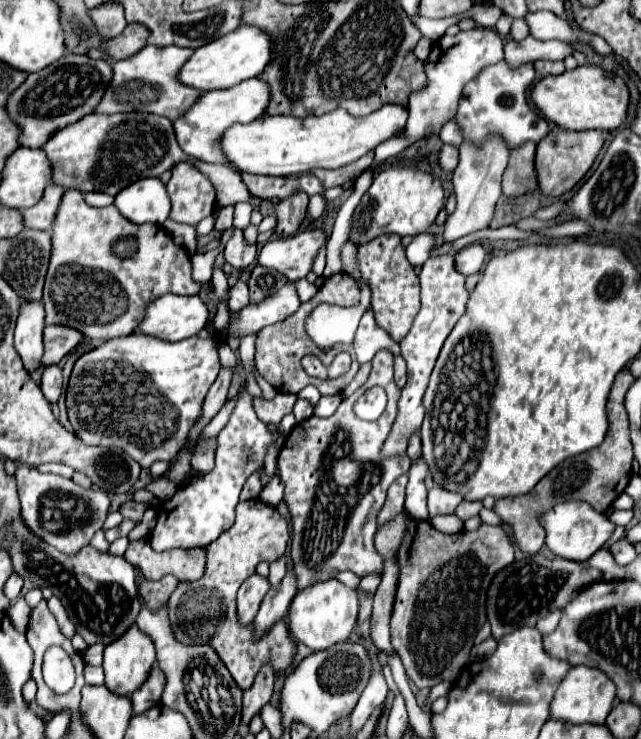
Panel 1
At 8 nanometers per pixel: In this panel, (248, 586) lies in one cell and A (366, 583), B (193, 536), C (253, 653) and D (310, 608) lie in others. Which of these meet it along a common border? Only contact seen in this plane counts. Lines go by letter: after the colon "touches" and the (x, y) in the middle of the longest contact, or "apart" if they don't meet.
A: apart
B: apart
C: touches (236, 602)
D: apart

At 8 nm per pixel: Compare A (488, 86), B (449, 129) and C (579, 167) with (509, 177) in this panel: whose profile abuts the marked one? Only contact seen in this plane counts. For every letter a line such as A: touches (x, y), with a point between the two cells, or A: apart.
A: touches (523, 144)
B: apart
C: touches (535, 167)

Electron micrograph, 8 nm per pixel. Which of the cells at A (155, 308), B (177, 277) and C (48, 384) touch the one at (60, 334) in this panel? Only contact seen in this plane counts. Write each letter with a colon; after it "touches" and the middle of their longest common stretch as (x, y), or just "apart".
A: apart
B: touches (67, 326)
C: touches (52, 363)

